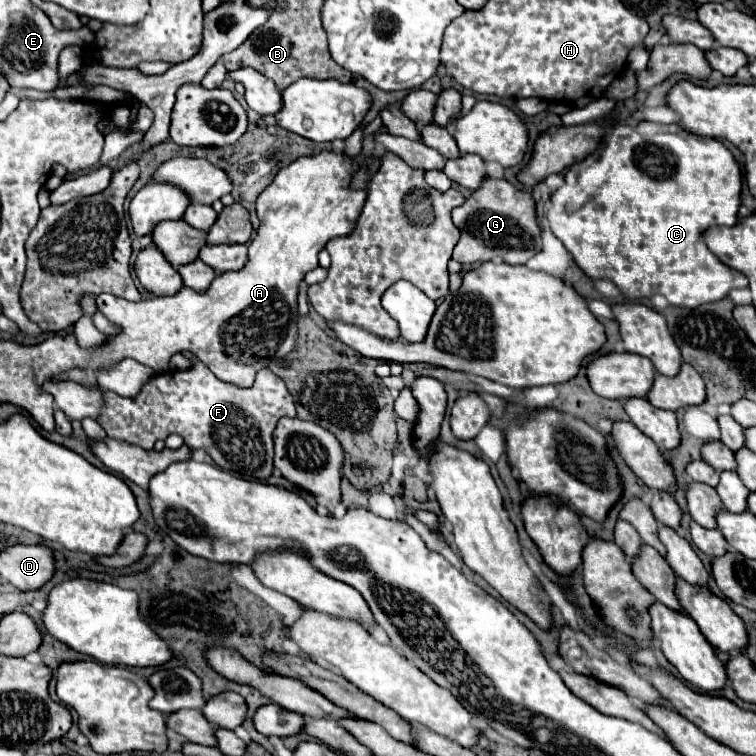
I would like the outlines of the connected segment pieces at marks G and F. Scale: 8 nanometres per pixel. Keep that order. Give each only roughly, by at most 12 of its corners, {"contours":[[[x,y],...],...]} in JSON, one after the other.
{"contours":[[[486,176],[452,220],[454,260],[524,264],[534,200]],[[198,358],[138,396],[104,392],[106,434],[144,450],[180,434],[224,470],[272,474],[294,400],[270,368],[254,386]]]}

